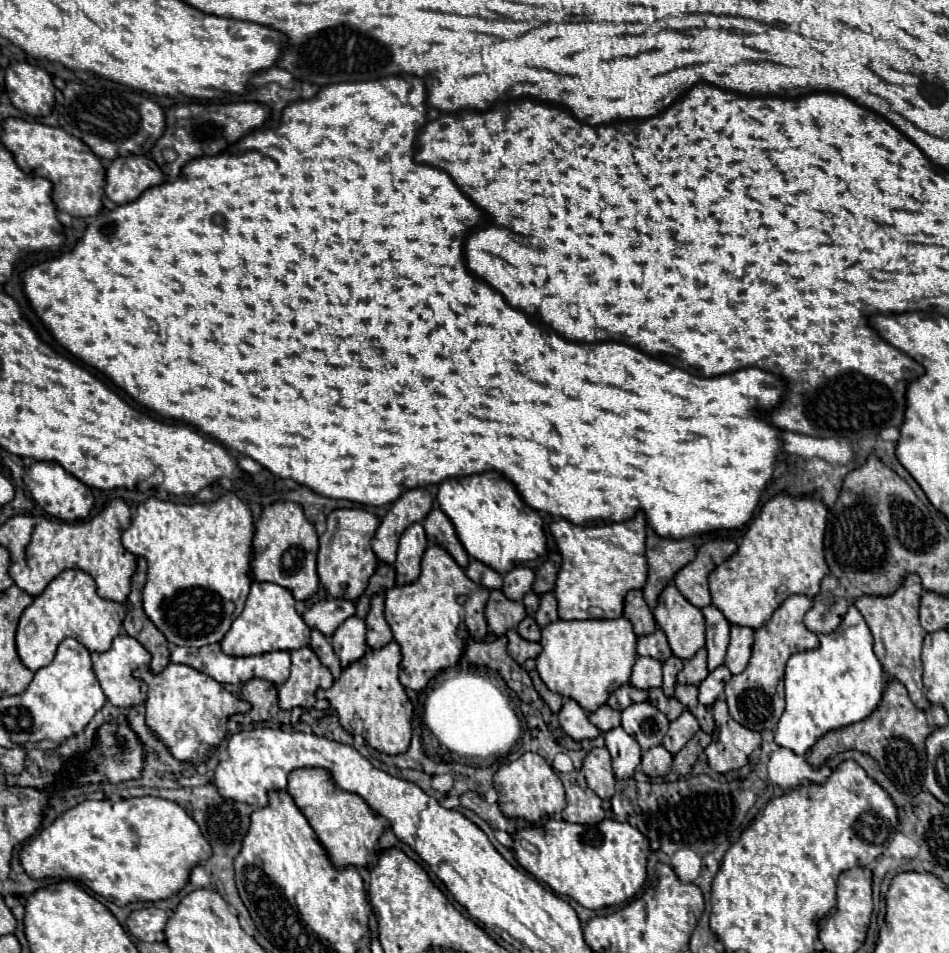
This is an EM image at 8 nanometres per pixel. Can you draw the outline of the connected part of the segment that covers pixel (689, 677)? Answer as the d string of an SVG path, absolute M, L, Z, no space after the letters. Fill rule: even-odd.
M699 649L693 659L685 661L685 667L677 677L677 683L699 687L699 683L705 679L705 675L709 675L709 671L707 671L707 651Z

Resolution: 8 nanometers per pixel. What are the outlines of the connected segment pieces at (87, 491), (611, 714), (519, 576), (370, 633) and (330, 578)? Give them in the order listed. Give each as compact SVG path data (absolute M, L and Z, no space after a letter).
M43 461L43 463L35 463L27 469L25 473L25 485L31 491L31 497L35 499L35 503L47 511L49 515L63 519L63 521L79 521L79 519L87 519L91 509L93 509L93 493L91 487L81 483L77 477L69 475L59 463L55 461Z
M601 705L595 713L589 713L589 721L599 729L599 731L611 731L613 727L621 725L621 713L613 711L609 705Z
M517 567L509 573L503 575L503 593L507 599L513 601L521 601L525 597L525 593L531 591L533 585L533 571L529 567Z
M375 595L371 599L371 609L365 619L365 625L367 625L365 643L369 649L381 649L385 647L385 643L393 641L393 633L383 615L383 595Z
M335 509L327 515L327 529L319 537L317 553L317 573L327 597L349 599L355 603L363 595L367 581L377 567L377 557L371 549L371 539L377 527L379 519L365 509Z

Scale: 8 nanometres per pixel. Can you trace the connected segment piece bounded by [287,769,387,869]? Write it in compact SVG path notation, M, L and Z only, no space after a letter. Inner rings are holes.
M297 769L289 773L289 779L291 779L291 791L287 785L287 793L291 793L295 805L307 817L309 825L317 833L333 865L341 869L349 865L369 867L377 841L381 833L387 829L387 819L373 813L373 809L359 795L337 789L331 783L329 773L323 769Z

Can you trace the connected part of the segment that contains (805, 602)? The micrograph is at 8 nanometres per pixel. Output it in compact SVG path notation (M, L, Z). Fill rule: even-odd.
M791 595L773 613L773 617L767 621L767 625L763 625L761 629L755 631L753 655L751 655L747 669L739 675L733 675L731 681L725 685L729 715L743 727L753 729L753 731L763 731L763 729L775 731L777 721L785 707L785 695L783 695L785 663L795 653L819 647L817 635L811 633L803 623L803 617L811 609L811 605L813 605L813 601L809 597Z

